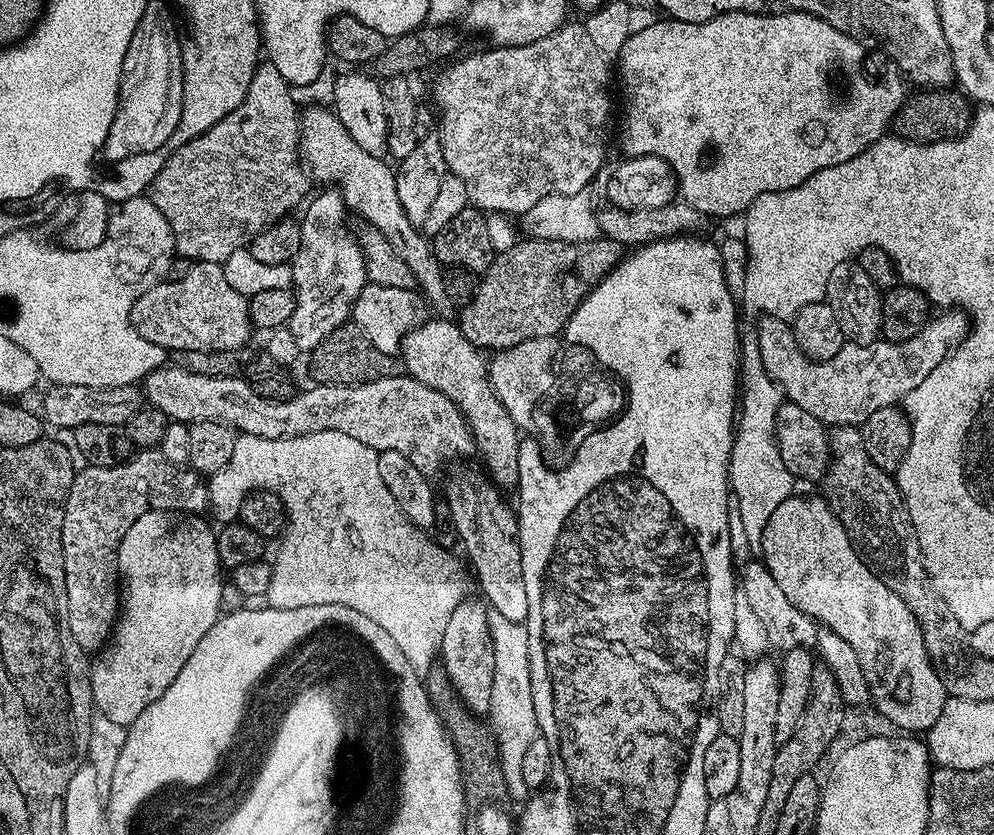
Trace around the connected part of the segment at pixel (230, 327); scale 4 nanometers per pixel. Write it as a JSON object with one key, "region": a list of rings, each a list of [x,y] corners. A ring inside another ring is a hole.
{"region":[[[205,260],[193,263],[192,268],[181,280],[169,278],[152,287],[132,307],[132,325],[142,338],[162,346],[173,353],[178,351],[234,351],[249,343],[248,339],[254,335],[252,319],[248,313],[249,297],[238,294],[230,282],[226,282],[223,267]]]}

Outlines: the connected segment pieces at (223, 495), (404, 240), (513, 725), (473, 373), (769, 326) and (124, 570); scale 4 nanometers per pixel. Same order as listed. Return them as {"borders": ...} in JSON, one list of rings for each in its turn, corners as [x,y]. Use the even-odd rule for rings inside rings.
{"borders":[[[[322,430],[318,434],[291,436],[290,438],[258,438],[240,434],[237,435],[234,442],[234,454],[230,454],[230,462],[226,462],[226,466],[222,466],[222,470],[211,473],[207,477],[210,512],[221,516],[221,521],[232,522],[239,517],[242,502],[252,492],[263,490],[278,494],[286,513],[286,535],[279,541],[279,543],[281,542],[280,553],[277,554],[276,560],[271,561],[272,573],[270,574],[270,590],[266,597],[267,607],[278,610],[298,610],[298,606],[326,606],[327,604],[350,606],[350,610],[358,610],[358,614],[366,614],[366,618],[370,618],[370,622],[382,626],[382,630],[386,630],[386,634],[390,634],[390,638],[394,638],[398,650],[402,650],[402,654],[406,654],[406,662],[410,662],[410,666],[416,671],[417,676],[423,678],[437,663],[446,622],[450,622],[450,614],[460,604],[462,599],[460,591],[467,586],[468,580],[464,577],[465,565],[463,563],[460,565],[446,549],[439,548],[432,540],[427,540],[424,537],[427,535],[404,517],[398,502],[394,502],[394,494],[390,494],[390,490],[386,490],[386,482],[382,482],[382,474],[378,474],[379,457],[379,452],[358,442],[358,438],[350,438],[350,434],[342,434],[338,430]]],[[[331,107],[303,109],[300,121],[300,151],[311,179],[321,180],[321,185],[324,186],[338,186],[344,197],[345,209],[352,211],[353,208],[364,222],[384,235],[386,242],[390,242],[390,246],[398,250],[398,258],[402,258],[402,262],[410,266],[423,299],[427,303],[429,300],[440,311],[437,313],[448,314],[448,311],[454,308],[454,302],[446,294],[442,265],[432,253],[429,237],[425,236],[417,225],[412,224],[410,218],[406,218],[402,202],[398,202],[398,186],[393,165],[387,159],[366,154],[366,150],[362,150],[362,146],[358,146],[358,142],[354,142],[354,138],[346,134],[346,126],[342,126]]],[[[489,611],[488,625],[490,638],[494,642],[494,690],[490,694],[490,710],[487,719],[496,736],[496,749],[500,755],[502,778],[513,801],[529,799],[530,789],[522,778],[522,758],[531,742],[538,737],[536,715],[534,714],[534,694],[530,690],[530,646],[528,630],[524,624],[510,622],[502,614]]],[[[448,318],[436,319],[440,320],[417,324],[400,345],[399,355],[403,359],[407,375],[438,390],[458,406],[460,413],[468,420],[475,449],[484,458],[491,483],[500,490],[515,489],[520,482],[518,454],[522,433],[510,414],[506,414],[506,406],[502,406],[502,402],[494,394],[492,383],[488,381],[485,353],[460,333],[459,323],[452,321],[451,324]]],[[[944,310],[939,314],[941,316],[937,320],[936,317],[929,319],[923,330],[906,342],[890,342],[883,338],[875,342],[845,342],[832,360],[811,360],[798,346],[791,323],[787,320],[764,316],[760,329],[755,329],[754,335],[766,374],[770,374],[772,381],[789,401],[802,407],[825,426],[863,426],[866,418],[874,414],[874,410],[899,405],[904,396],[910,394],[910,390],[914,390],[925,380],[930,370],[936,369],[948,357],[948,353],[956,350],[964,341],[970,331],[969,317],[960,310]]],[[[153,510],[142,514],[138,518],[138,522],[134,522],[134,526],[130,526],[130,530],[126,530],[126,538],[122,538],[122,542],[118,546],[118,570],[120,571],[120,583],[122,585],[122,603],[116,618],[116,627],[112,629],[108,643],[100,649],[98,655],[90,664],[92,670],[92,702],[95,711],[106,714],[106,718],[111,718],[114,722],[125,726],[133,724],[136,716],[142,714],[144,709],[143,703],[138,702],[136,704],[136,688],[156,688],[155,690],[168,688],[173,675],[180,672],[182,666],[186,666],[186,658],[190,658],[190,654],[194,654],[194,646],[198,646],[198,642],[202,642],[202,638],[206,638],[206,630],[210,630],[210,626],[214,626],[222,615],[220,610],[220,585],[222,583],[220,575],[222,575],[222,569],[218,558],[216,532],[206,521],[200,519],[204,518],[196,514]]]]}

